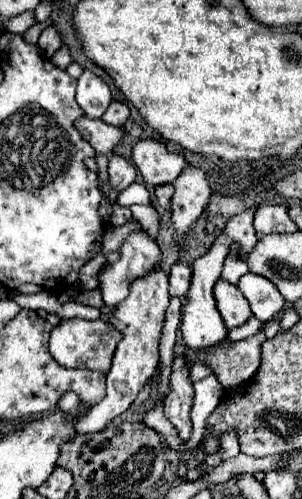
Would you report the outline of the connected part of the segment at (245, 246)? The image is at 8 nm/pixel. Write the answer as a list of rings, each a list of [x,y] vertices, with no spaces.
[[[254,208],[246,210],[244,214],[234,216],[234,218],[226,224],[226,228],[224,228],[224,232],[228,234],[228,238],[240,246],[240,252],[242,252],[244,256],[246,256],[248,252],[252,252],[252,248],[254,248],[256,242],[258,242],[256,232],[254,232],[254,228],[252,228],[252,218],[254,218]]]

